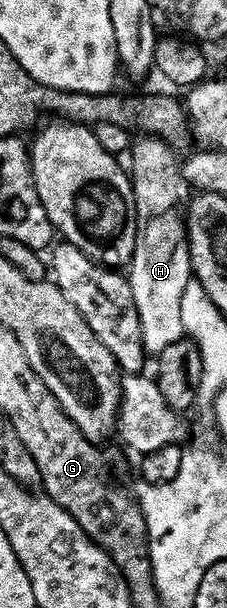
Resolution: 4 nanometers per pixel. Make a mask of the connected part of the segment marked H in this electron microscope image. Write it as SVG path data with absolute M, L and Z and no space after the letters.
M141 136L132 143L133 166L133 199L137 205L137 235L135 236L135 252L127 267L127 277L131 284L131 296L135 296L135 312L139 312L139 328L143 328L143 348L146 355L156 356L171 344L182 341L186 337L183 328L183 291L193 278L191 268L191 252L187 240L185 215L191 197L191 187L185 180L182 167L177 166L174 147L164 142L160 136Z

